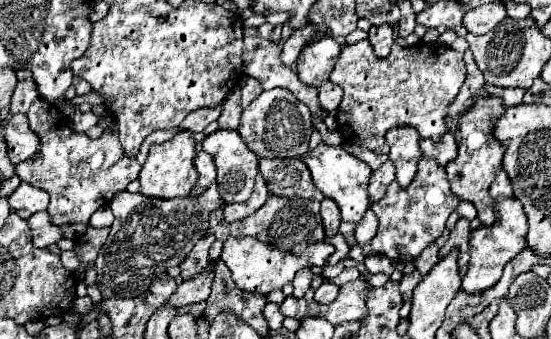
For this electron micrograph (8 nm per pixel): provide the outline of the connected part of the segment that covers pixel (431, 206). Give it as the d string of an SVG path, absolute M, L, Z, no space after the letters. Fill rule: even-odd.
M423 157L419 161L419 169L407 189L401 189L399 183L391 183L385 191L385 197L379 203L373 203L371 209L375 215L389 227L379 227L377 235L371 239L367 249L363 251L365 255L385 255L397 263L403 261L413 261L427 245L431 245L441 233L445 231L447 217L455 211L459 205L457 195L449 187L449 179L445 173L445 167L441 167L435 159ZM385 217L393 219L385 219Z

